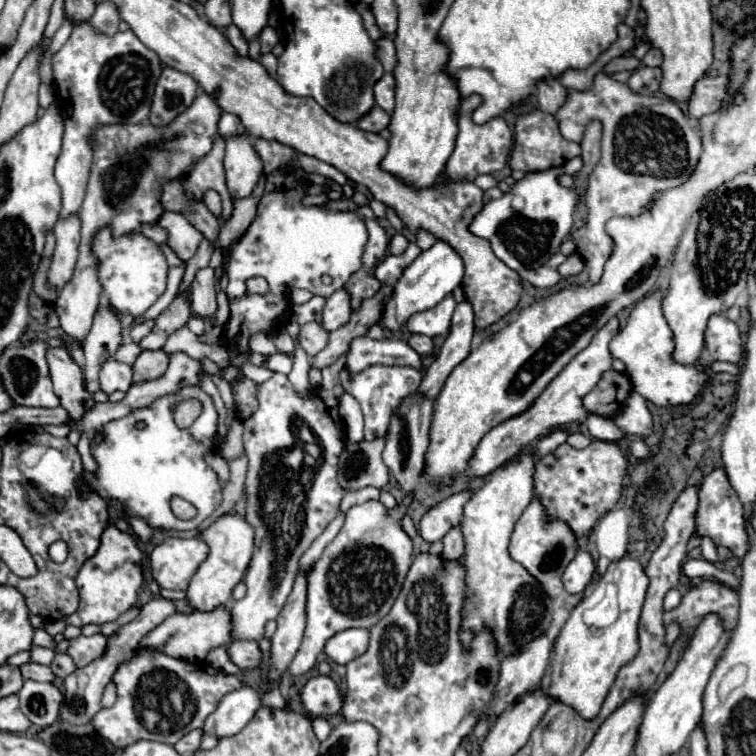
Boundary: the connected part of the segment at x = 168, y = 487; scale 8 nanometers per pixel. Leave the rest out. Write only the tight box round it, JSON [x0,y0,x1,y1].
[77,386,221,532]

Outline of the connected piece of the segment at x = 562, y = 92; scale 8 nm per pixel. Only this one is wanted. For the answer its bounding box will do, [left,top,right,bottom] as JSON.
[537,78,567,114]

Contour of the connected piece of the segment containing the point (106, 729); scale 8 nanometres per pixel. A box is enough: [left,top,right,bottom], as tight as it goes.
[93,649,241,748]

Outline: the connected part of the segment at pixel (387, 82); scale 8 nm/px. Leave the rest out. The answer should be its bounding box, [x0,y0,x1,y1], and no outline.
[375,74,395,114]

